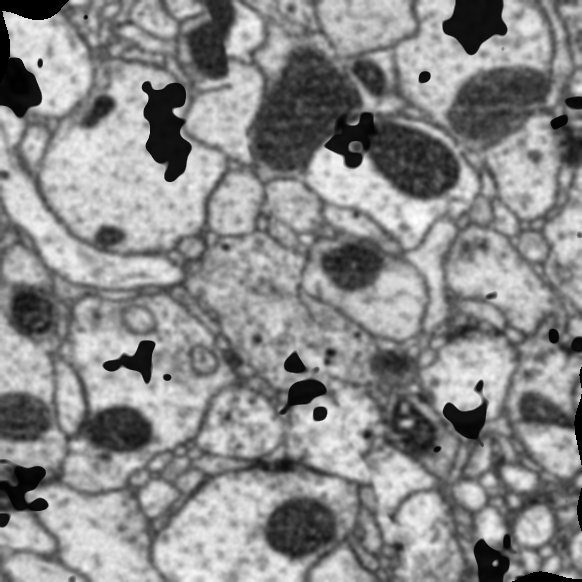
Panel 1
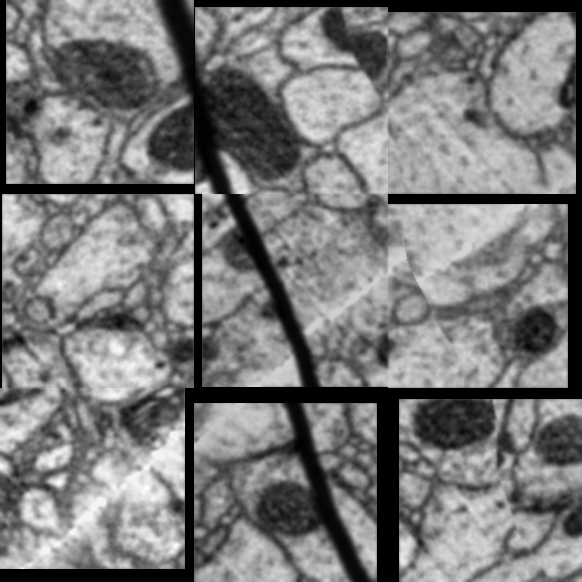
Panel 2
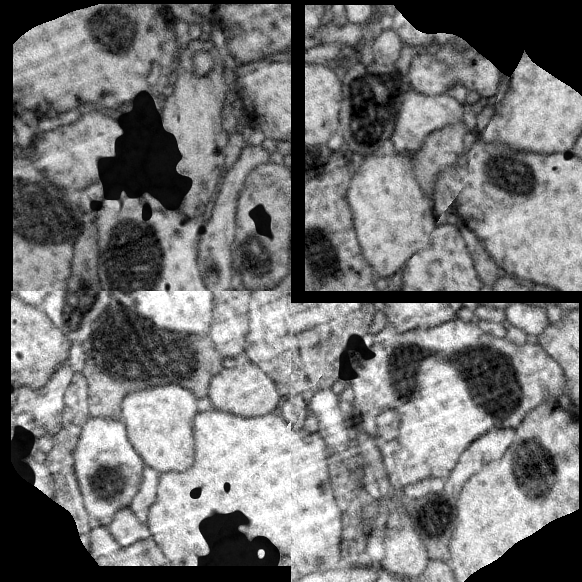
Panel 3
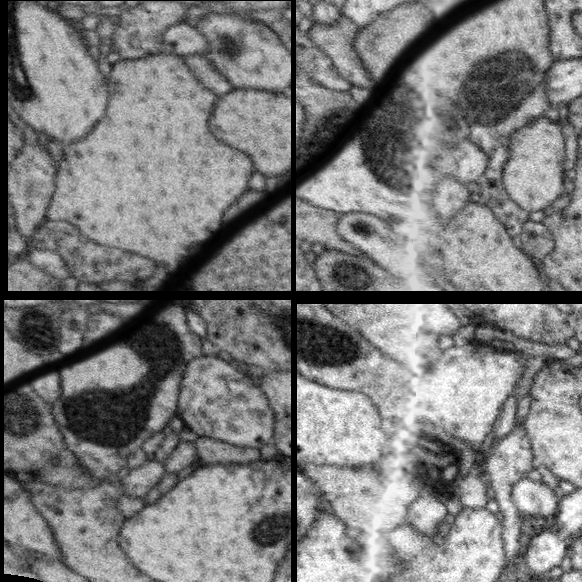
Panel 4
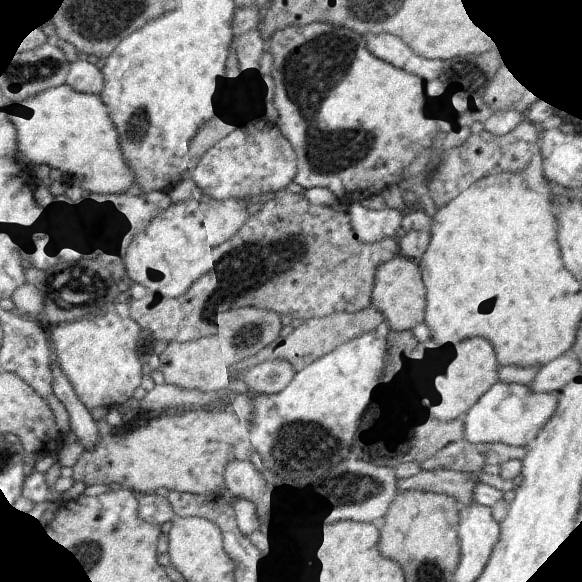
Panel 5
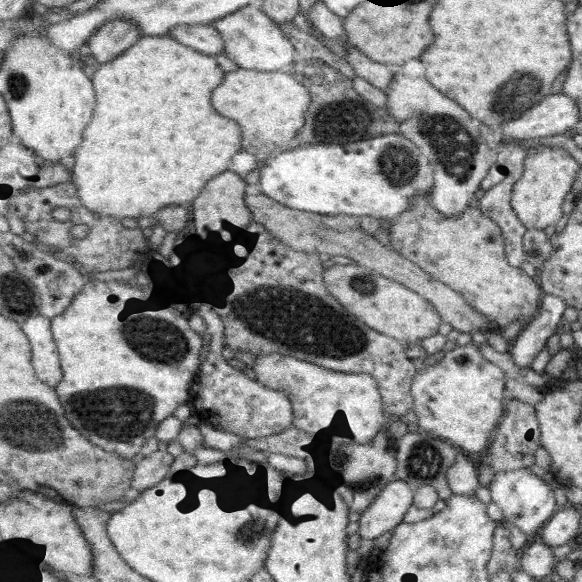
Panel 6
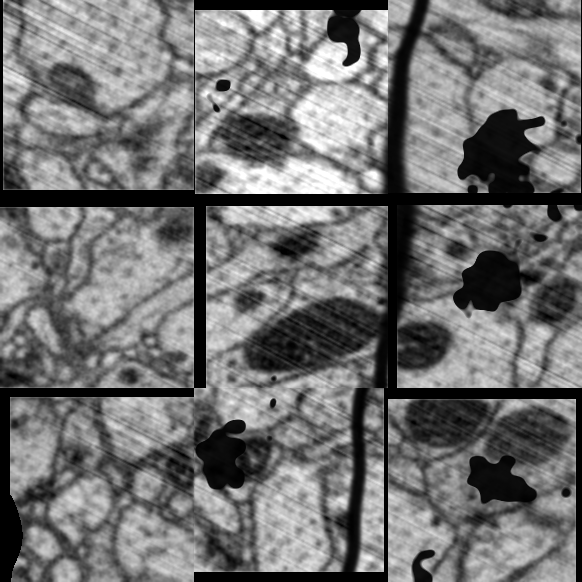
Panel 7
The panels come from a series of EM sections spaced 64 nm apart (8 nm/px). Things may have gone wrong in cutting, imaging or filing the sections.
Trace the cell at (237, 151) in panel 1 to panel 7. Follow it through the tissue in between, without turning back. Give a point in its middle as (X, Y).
(331, 120)

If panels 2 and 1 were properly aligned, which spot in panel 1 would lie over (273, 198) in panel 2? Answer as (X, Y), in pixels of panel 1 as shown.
(288, 196)

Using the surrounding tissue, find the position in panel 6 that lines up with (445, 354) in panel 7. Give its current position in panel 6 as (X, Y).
(124, 347)

